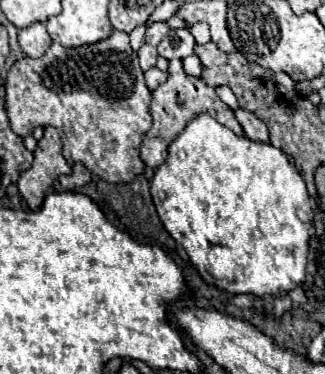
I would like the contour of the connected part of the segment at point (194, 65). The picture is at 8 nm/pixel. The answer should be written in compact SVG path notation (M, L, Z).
M188 55L182 59L184 63L184 69L188 71L188 75L194 75L194 77L200 77L200 71L202 71L202 63L198 59L198 55Z

